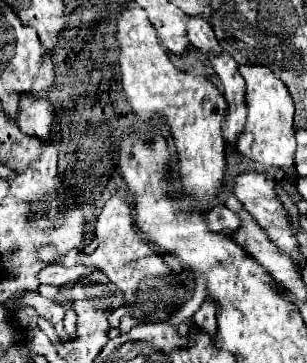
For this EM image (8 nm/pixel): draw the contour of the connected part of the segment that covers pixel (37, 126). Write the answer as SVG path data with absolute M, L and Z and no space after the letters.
M34 93L20 95L20 109L16 123L24 135L48 139L54 121L54 107L46 97L38 97Z

